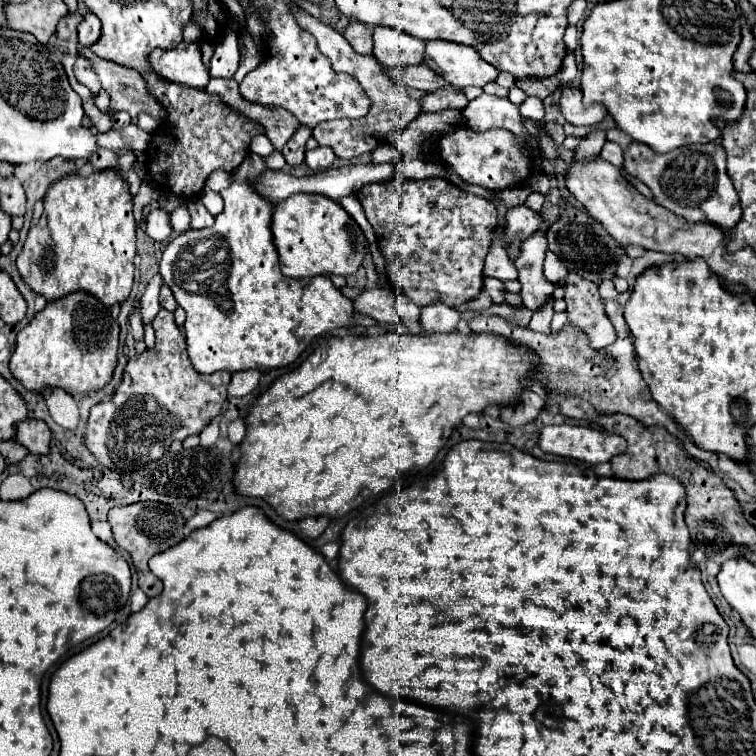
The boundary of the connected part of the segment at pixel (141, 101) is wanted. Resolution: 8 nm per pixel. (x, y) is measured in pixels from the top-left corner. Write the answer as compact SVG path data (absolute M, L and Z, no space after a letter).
M79 46L77 56L83 56L91 62L91 68L95 68L95 74L111 96L111 106L117 112L125 110L131 114L131 118L135 118L135 114L139 114L141 110L149 112L157 120L163 120L163 116L167 116L165 108L147 94L145 80L137 70L103 60L83 46Z

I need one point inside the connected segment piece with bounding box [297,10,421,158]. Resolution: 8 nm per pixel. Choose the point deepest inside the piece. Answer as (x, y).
(392, 109)

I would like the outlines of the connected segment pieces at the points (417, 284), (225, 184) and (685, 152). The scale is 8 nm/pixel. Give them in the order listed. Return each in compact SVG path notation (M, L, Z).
M399 176L379 184L367 184L355 196L363 206L367 220L375 228L377 246L387 260L389 280L397 292L417 306L427 306L433 300L443 300L447 306L459 306L481 292L483 260L495 238L495 228L499 226L497 208L489 200L473 196L443 178L407 180Z
M215 170L215 172L209 176L207 186L209 186L211 190L215 190L215 192L221 192L221 190L225 190L225 188L229 188L229 186L231 186L231 174L233 174L233 172Z
M631 142L623 150L623 168L637 180L649 186L649 190L655 196L655 202L667 210L671 210L677 216L683 216L687 222L709 222L715 224L721 230L731 230L741 216L741 206L739 206L739 196L733 188L731 178L727 176L725 170L725 150L721 144L709 142L709 144L691 144L685 148L677 148L667 154L657 154L649 146L641 142Z

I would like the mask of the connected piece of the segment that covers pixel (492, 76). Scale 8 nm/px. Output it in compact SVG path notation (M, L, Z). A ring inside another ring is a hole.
M433 40L427 42L425 50L425 64L443 76L449 84L467 88L467 86L485 86L489 82L495 82L499 76L499 70L491 64L487 64L475 48L455 42L443 42Z

